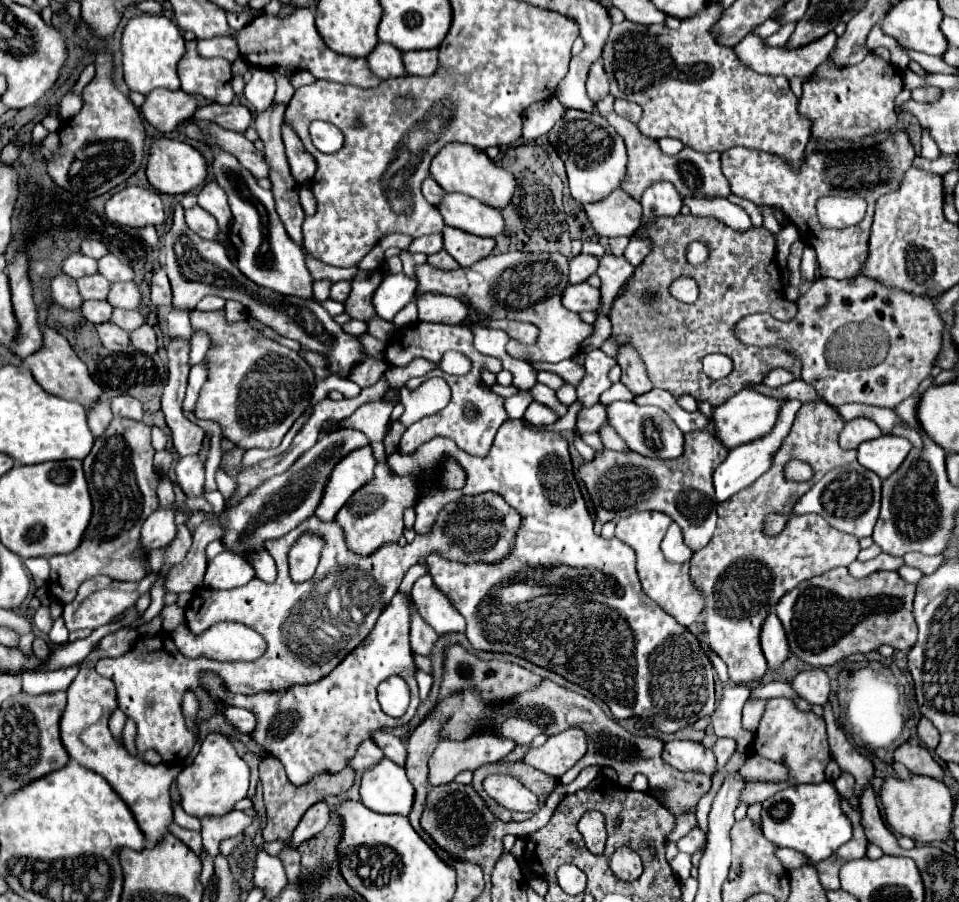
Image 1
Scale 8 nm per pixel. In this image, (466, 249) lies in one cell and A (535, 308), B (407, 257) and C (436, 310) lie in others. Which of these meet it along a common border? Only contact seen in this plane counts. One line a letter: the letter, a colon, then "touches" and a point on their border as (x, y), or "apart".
A: touches (475, 262)
B: apart
C: apart

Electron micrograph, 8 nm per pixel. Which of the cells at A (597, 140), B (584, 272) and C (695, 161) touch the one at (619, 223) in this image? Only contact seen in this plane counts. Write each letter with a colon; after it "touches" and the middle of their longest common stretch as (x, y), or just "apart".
A: touches (603, 198)
B: apart
C: touches (629, 194)

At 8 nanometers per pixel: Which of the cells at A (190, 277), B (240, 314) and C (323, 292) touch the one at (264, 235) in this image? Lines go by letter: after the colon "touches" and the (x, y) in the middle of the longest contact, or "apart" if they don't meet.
A: touches (268, 287)
B: apart
C: touches (312, 291)

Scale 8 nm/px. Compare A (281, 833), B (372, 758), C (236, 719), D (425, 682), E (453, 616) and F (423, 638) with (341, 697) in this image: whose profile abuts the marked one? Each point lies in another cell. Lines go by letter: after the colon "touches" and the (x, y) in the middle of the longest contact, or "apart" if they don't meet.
A: touches (308, 781)
B: touches (357, 749)
C: touches (248, 710)
D: touches (417, 686)
E: touches (414, 602)
F: touches (409, 631)

